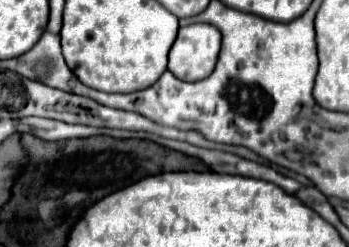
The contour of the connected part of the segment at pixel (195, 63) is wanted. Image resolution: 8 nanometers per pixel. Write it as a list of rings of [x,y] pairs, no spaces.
[[[191,24],[179,28],[177,40],[169,52],[169,70],[187,82],[207,78],[219,56],[221,34],[211,24]]]

